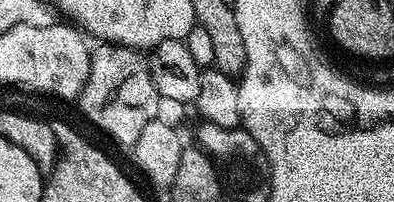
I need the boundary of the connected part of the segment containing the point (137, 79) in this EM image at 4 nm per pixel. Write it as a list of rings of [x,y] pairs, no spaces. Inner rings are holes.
[[[100,44],[92,50],[88,79],[78,95],[80,110],[101,130],[125,148],[135,146],[138,135],[161,113],[162,99],[154,88],[145,55],[128,46]]]

